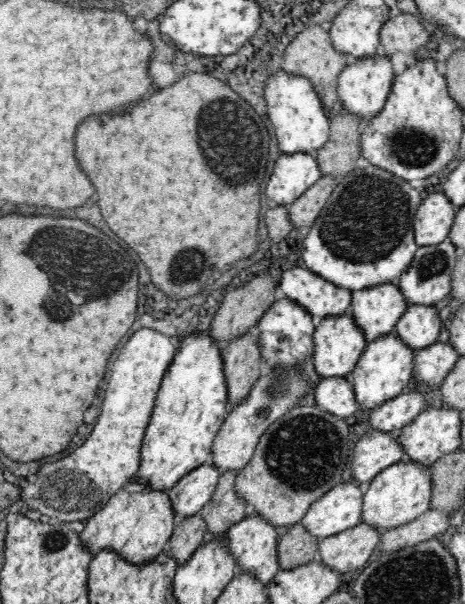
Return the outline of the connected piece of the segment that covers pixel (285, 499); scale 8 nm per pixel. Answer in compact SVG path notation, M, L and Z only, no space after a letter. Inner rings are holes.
M317 405L298 406L290 409L273 422L257 444L253 458L235 478L235 491L243 498L249 510L257 512L272 526L291 526L300 523L311 504L326 492L338 486L352 453L352 438L344 419L327 413Z

